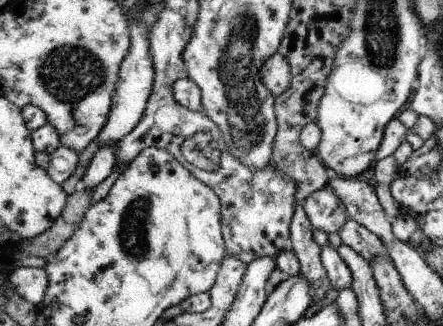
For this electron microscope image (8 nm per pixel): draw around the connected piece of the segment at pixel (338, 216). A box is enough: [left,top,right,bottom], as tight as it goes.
[303,185,349,235]

